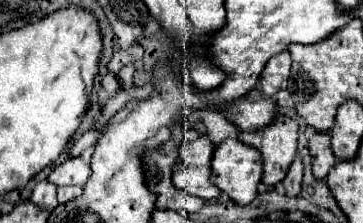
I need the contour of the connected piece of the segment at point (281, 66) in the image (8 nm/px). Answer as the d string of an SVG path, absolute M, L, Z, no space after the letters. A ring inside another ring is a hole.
M282 52L282 54L276 54L274 58L268 60L266 68L262 70L262 92L266 96L276 96L278 90L286 88L286 82L288 82L288 76L290 76L290 54L288 52Z

